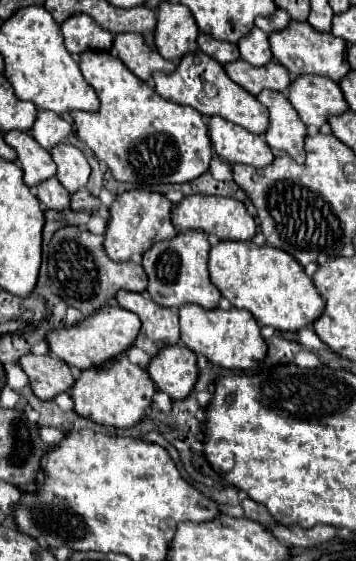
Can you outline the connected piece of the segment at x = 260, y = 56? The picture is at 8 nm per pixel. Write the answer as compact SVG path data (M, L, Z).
M253 28L251 34L243 36L239 42L239 54L241 54L241 60L249 62L251 66L263 66L267 64L269 60L273 60L273 54L269 50L269 38L263 30L259 28Z

